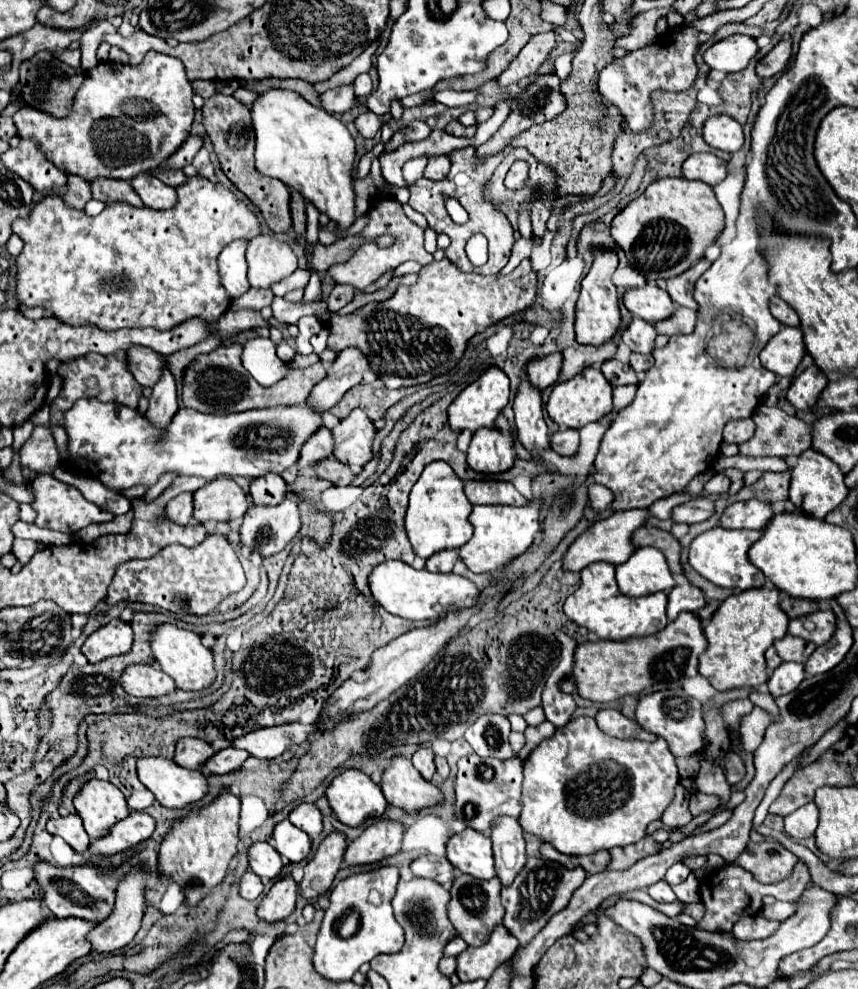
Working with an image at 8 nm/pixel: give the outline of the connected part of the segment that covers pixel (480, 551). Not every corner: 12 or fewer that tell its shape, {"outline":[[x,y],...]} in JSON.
{"outline":[[539,501],[477,505],[459,549],[473,573],[497,573],[533,545]]}

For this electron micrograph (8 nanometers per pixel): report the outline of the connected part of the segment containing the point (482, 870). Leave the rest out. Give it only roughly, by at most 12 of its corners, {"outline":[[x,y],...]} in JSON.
{"outline":[[475,829],[451,837],[447,859],[475,879],[497,877],[491,839]]}

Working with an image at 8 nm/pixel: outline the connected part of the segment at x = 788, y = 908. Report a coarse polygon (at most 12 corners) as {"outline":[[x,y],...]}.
{"outline":[[797,903],[763,907],[759,913],[767,919],[785,921],[795,913]]}

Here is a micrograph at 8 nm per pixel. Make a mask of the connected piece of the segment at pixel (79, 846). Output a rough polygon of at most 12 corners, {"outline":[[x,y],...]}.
{"outline":[[79,815],[47,821],[51,835],[63,837],[77,853],[89,849]]}

